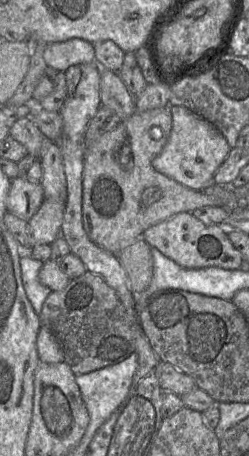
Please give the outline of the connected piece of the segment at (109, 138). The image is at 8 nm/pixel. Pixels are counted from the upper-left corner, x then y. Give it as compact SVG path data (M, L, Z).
M168 105L163 108L156 108L153 110L145 112L135 112L128 119L122 119L122 121L117 125L113 130L106 132L100 138L93 141L87 145L85 152L85 163L83 171L83 182L82 182L82 215L83 215L83 227L88 234L89 238L97 244L99 247L114 253L118 254L124 248L128 247L134 243L137 239L143 236L144 232L150 227L159 224L175 214L188 212L192 213L193 211L204 208L204 207L222 207L222 201L214 196L206 194L204 191L197 191L191 188L188 188L181 183L169 178L168 176L158 172L152 165L154 158L161 153L163 148L168 142L170 132L172 129L172 113L171 105Z

